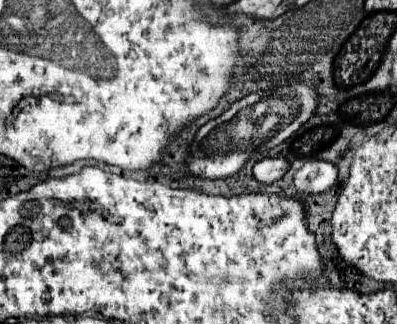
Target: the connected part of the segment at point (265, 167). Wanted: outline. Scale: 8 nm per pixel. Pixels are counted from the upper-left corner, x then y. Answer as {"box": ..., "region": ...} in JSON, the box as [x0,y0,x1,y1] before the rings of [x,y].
{"box":[254,157,290,183],"region":[[[264,157],[254,165],[254,177],[260,183],[274,183],[284,177],[284,173],[290,169],[290,161],[284,157]]]}

